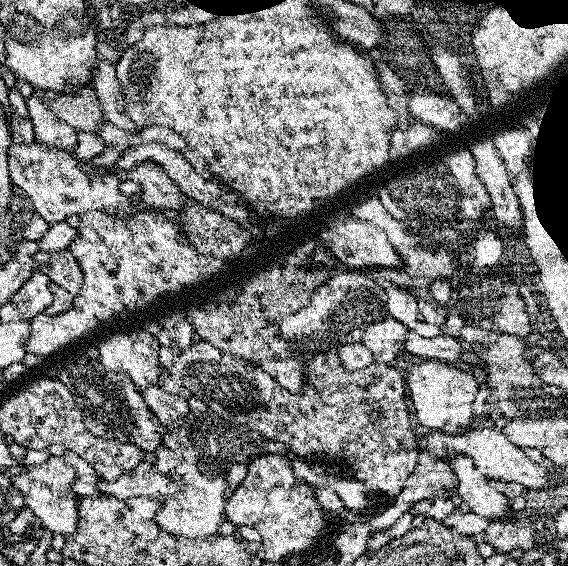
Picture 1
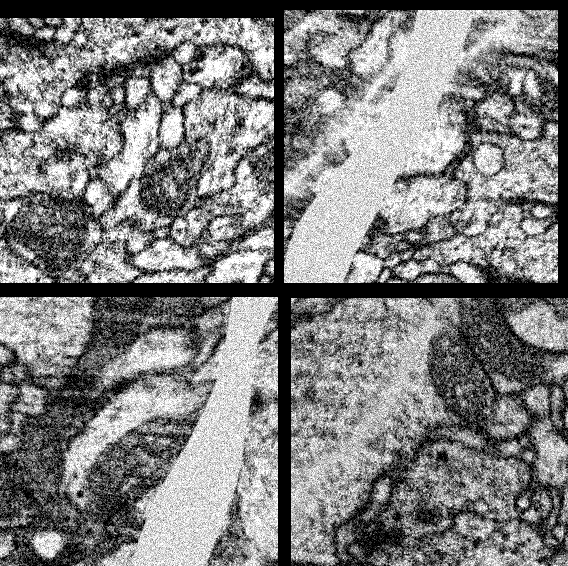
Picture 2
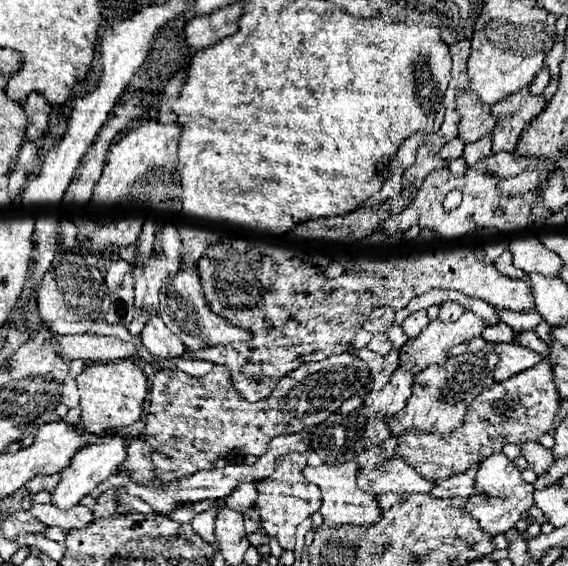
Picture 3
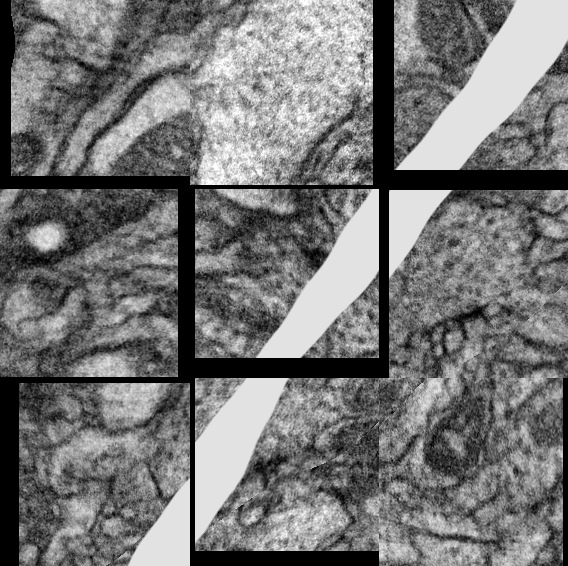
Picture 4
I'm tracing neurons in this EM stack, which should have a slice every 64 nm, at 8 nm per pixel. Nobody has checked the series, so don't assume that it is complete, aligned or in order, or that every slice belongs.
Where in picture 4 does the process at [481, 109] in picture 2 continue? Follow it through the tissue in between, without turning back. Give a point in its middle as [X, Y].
[199, 323]

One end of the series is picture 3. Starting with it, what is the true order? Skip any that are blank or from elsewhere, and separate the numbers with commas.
3, 1, 4, 2

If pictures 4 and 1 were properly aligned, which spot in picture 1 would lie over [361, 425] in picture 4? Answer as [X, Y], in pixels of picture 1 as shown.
[241, 428]

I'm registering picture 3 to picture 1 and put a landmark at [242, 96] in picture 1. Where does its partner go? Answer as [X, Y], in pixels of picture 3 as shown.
[344, 98]

